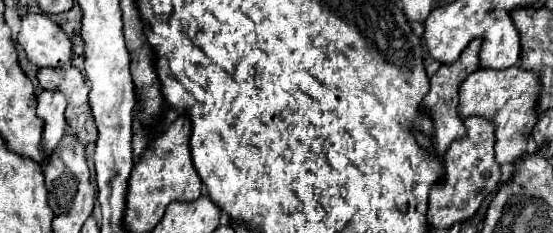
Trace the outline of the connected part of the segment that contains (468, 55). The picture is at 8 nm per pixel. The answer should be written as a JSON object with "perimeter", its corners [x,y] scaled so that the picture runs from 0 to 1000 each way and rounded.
{"perimeter":[[[857,163],[857,172],[843,197],[843,215],[832,232],[832,249],[828,249],[821,275],[799,275],[796,300],[778,335],[778,395],[767,412],[763,464],[770,464],[770,472],[778,481],[778,498],[781,498],[781,524],[785,524],[785,592],[774,592],[774,584],[752,567],[752,601],[756,601],[767,635],[774,635],[774,644],[785,644],[785,635],[788,635],[788,652],[792,652],[796,670],[807,661],[807,644],[814,635],[814,618],[817,618],[825,592],[835,592],[835,584],[843,575],[839,524],[835,524],[835,506],[832,506],[832,489],[828,489],[828,429],[832,429],[832,421],[828,421],[828,386],[832,386],[839,335],[868,292],[868,240],[864,240],[864,232],[868,232],[868,197],[872,197],[872,163]]]}

